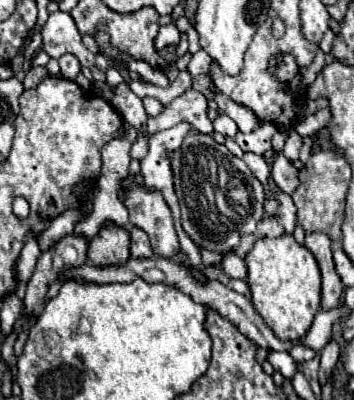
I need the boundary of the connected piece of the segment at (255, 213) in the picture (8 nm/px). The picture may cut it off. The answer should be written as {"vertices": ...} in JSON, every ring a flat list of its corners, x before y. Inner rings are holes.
{"vertices":[[192,128,182,146,170,152,170,166,182,210,182,228,198,248,224,256,238,248,242,234,256,232,256,224,264,218,266,188,244,160,234,156,224,144]]}

